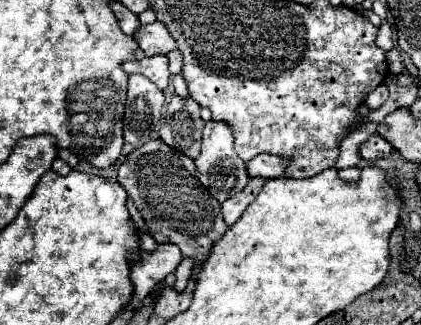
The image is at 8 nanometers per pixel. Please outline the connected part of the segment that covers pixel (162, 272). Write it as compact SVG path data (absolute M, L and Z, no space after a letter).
M161 244L153 254L143 252L141 260L131 264L133 266L131 280L133 280L135 296L127 304L127 308L135 308L147 294L151 294L155 284L163 282L169 272L175 272L179 260L181 260L181 252L177 244Z

